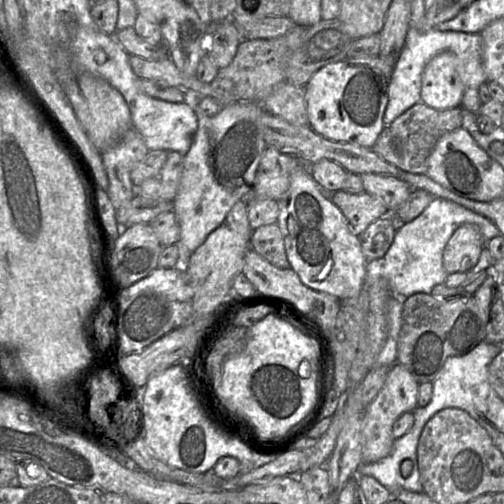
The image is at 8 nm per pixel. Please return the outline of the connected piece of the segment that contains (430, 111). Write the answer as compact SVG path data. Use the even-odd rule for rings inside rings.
M421 101L384 126L373 149L387 162L397 168L413 173L426 174L428 158L438 140L445 134L462 126L461 107L438 110Z

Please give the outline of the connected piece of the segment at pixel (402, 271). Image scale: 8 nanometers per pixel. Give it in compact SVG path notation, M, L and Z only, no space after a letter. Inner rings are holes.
M434 198L414 220L397 224L393 243L383 257L367 262L364 289L377 279L384 278L388 281L392 296L407 298L416 293L430 294L436 285L445 283L448 276L443 266L445 246L454 231L466 223L475 224L480 228L485 247L486 242L501 235L497 226L488 218L455 202Z

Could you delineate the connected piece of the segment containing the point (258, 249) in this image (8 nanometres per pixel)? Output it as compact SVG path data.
M277 223L252 230L249 247L272 265L281 269L290 268L283 237Z

